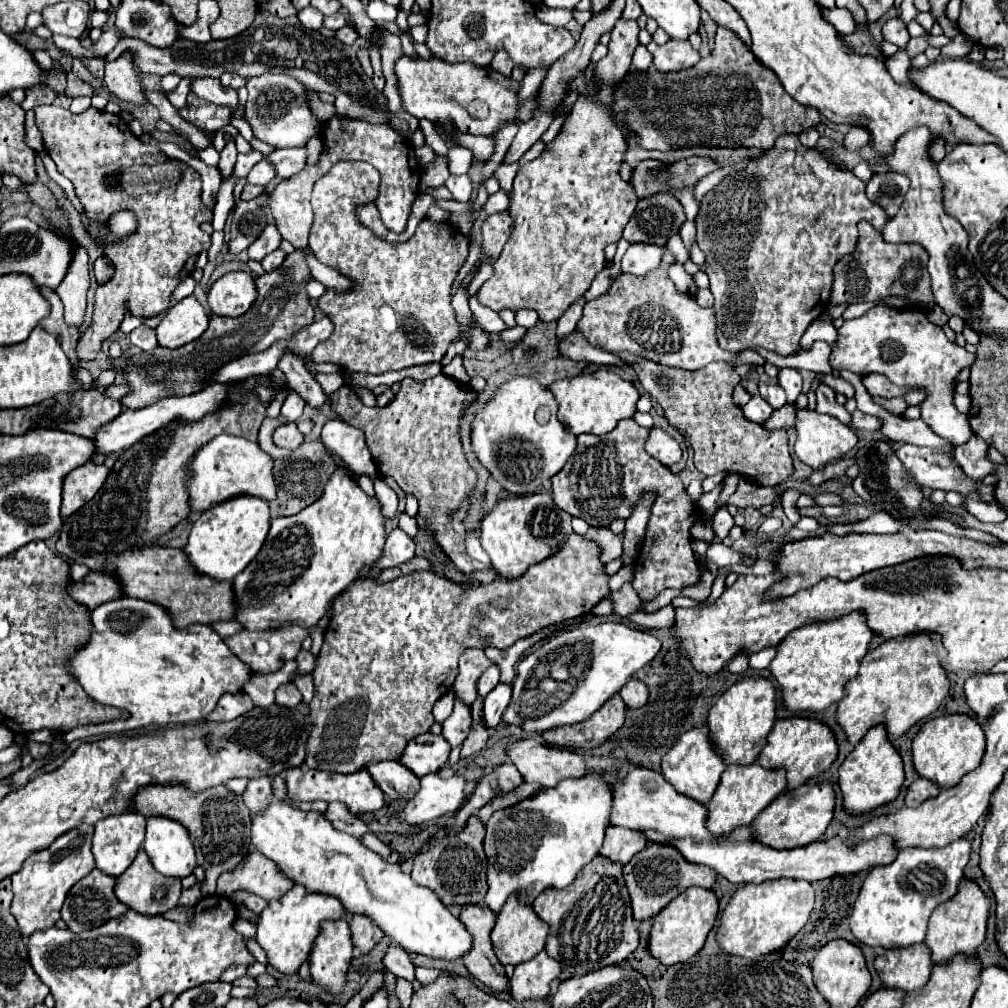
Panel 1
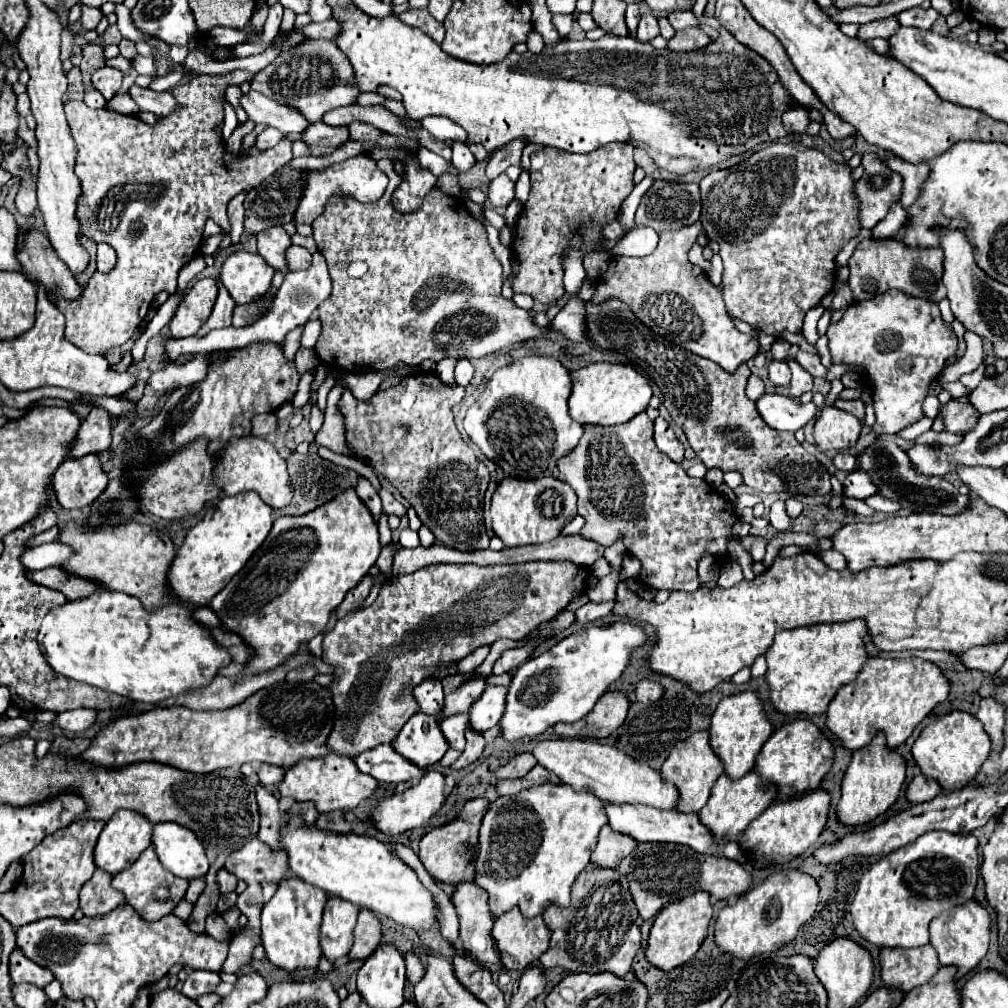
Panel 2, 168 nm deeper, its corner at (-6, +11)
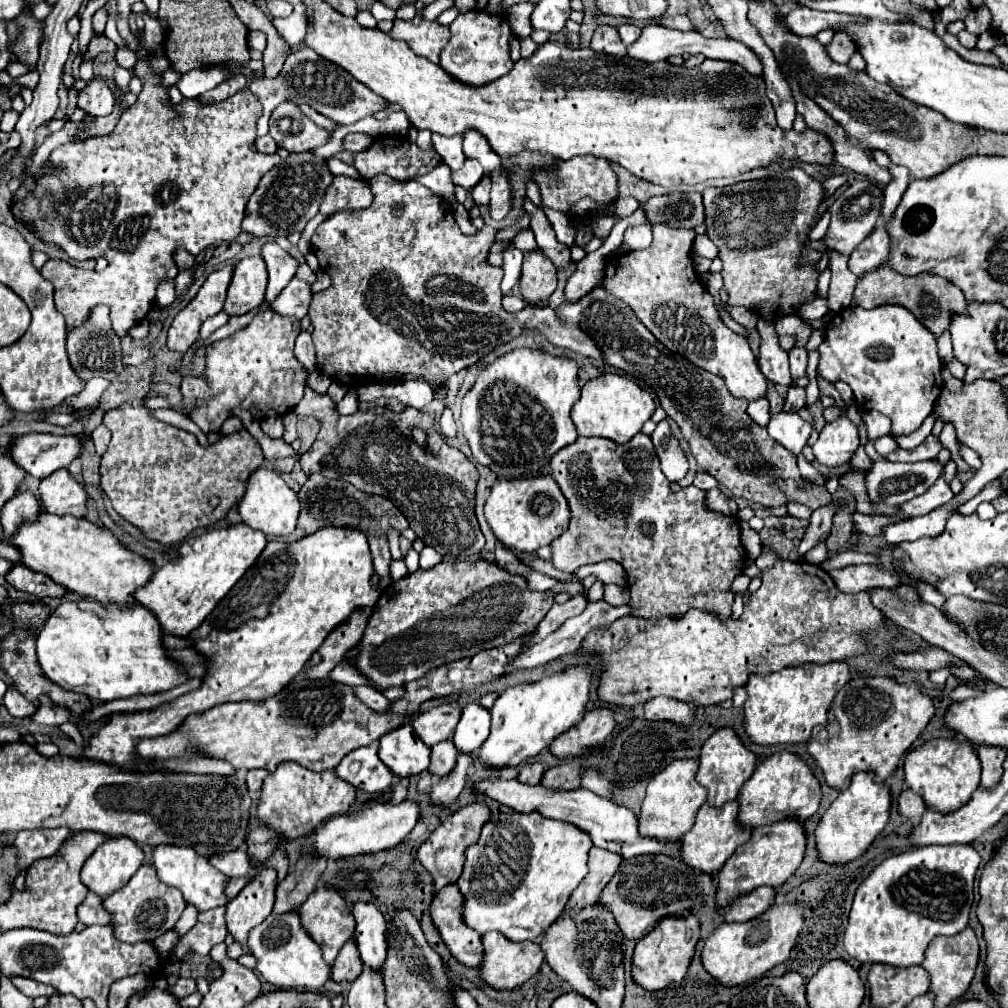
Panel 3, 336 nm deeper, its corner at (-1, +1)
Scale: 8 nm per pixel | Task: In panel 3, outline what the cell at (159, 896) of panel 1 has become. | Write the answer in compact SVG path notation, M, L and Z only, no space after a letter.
M141 865L123 889L119 889L113 895L103 899L105 911L109 911L113 917L111 925L113 925L115 937L125 943L153 941L155 937L173 929L175 923L179 921L185 905L187 903L183 901L181 893L177 889L161 883L151 865Z

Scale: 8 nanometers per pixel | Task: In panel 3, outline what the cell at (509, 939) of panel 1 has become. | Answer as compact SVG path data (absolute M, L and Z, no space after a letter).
M489 931L481 937L483 943L483 963L481 963L481 979L499 991L511 991L515 987L521 987L525 981L529 981L541 967L545 953L537 943L523 941L513 943L507 937L503 937L497 931Z

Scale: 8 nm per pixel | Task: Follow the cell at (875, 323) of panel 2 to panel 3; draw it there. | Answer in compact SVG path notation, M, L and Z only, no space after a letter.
M883 305L877 309L861 309L861 307L845 307L843 311L835 313L833 321L825 329L825 339L817 347L819 351L819 375L821 379L835 383L837 379L845 381L855 395L857 407L863 411L879 411L893 421L891 437L909 435L931 415L931 407L941 393L943 379L941 379L941 359L937 355L937 341L935 335L929 333L905 307L901 305Z

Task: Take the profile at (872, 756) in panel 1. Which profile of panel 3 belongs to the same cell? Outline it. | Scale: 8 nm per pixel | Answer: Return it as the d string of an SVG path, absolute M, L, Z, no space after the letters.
M873 773L853 775L849 789L839 793L839 797L831 803L831 807L825 811L815 829L815 845L821 861L837 865L861 857L887 825L889 807L891 807L889 789L885 785L877 785L873 781Z

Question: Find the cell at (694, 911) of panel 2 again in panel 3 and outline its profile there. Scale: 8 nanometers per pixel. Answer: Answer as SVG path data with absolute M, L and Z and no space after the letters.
M695 915L667 917L659 921L659 925L653 931L649 931L643 939L639 939L635 945L631 965L633 979L637 979L637 983L649 991L665 989L671 983L681 983L681 979L689 969L697 939L699 939L699 921Z

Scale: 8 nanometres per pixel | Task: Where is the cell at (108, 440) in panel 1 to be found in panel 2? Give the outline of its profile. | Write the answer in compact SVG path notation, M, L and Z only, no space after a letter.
M102 407L90 411L90 415L82 421L78 439L70 447L70 457L82 457L88 453L102 453L110 449L112 443L112 423L114 415Z

